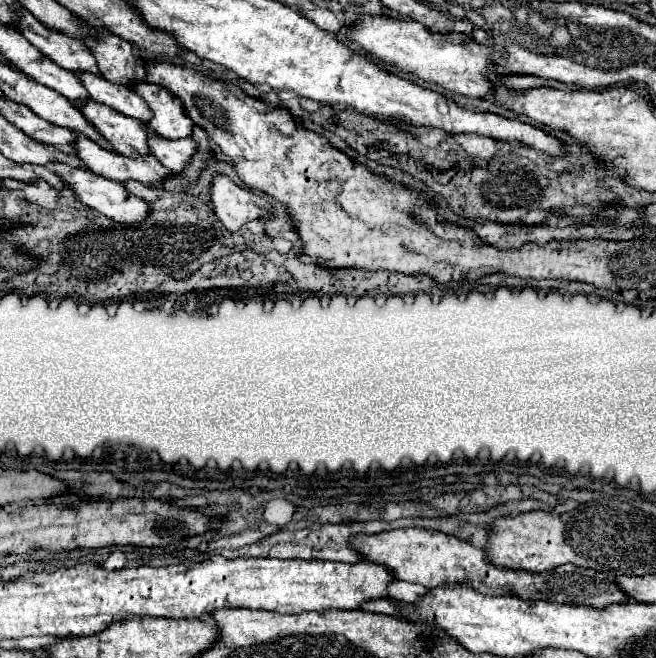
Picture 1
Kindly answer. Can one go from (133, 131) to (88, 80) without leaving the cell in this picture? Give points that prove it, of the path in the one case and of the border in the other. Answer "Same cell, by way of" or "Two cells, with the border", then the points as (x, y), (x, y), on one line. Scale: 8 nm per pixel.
Two cells, with the border (89, 99), (104, 104), (104, 106), (109, 106), (112, 110), (124, 114), (124, 116), (149, 123)

